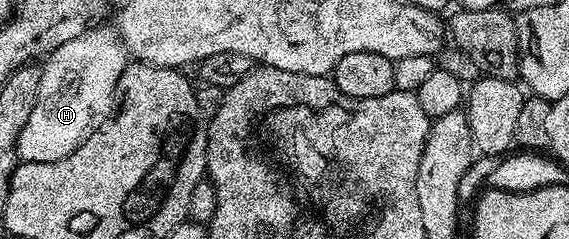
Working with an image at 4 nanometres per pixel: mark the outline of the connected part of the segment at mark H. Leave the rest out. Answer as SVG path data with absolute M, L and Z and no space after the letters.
M94 26L75 41L50 51L41 67L41 84L35 109L19 133L17 158L22 163L59 161L114 114L117 86L127 66L127 52L116 30Z

